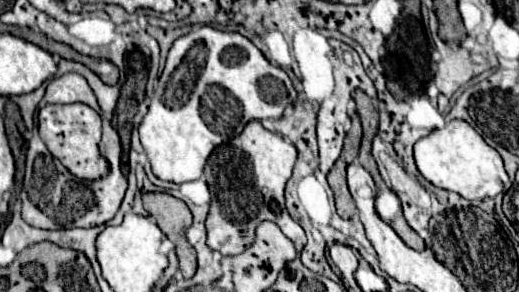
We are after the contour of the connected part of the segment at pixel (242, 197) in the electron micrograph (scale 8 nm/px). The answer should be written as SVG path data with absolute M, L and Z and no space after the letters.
M248 122L240 136L214 148L204 168L204 178L212 194L212 206L206 218L208 246L212 250L218 250L222 256L240 254L240 246L250 244L250 216L274 216L270 220L276 222L284 234L288 234L298 252L302 250L302 244L306 242L304 230L282 206L284 186L292 176L294 162L294 144L274 132L268 132L260 122Z

